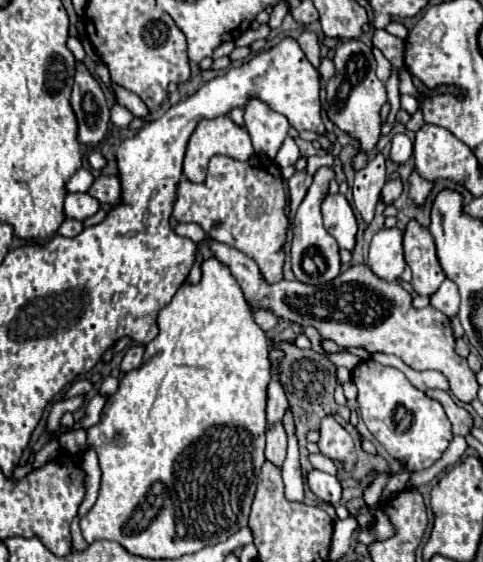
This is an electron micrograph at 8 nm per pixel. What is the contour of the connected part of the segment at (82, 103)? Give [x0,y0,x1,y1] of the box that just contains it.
[71,62,109,146]

